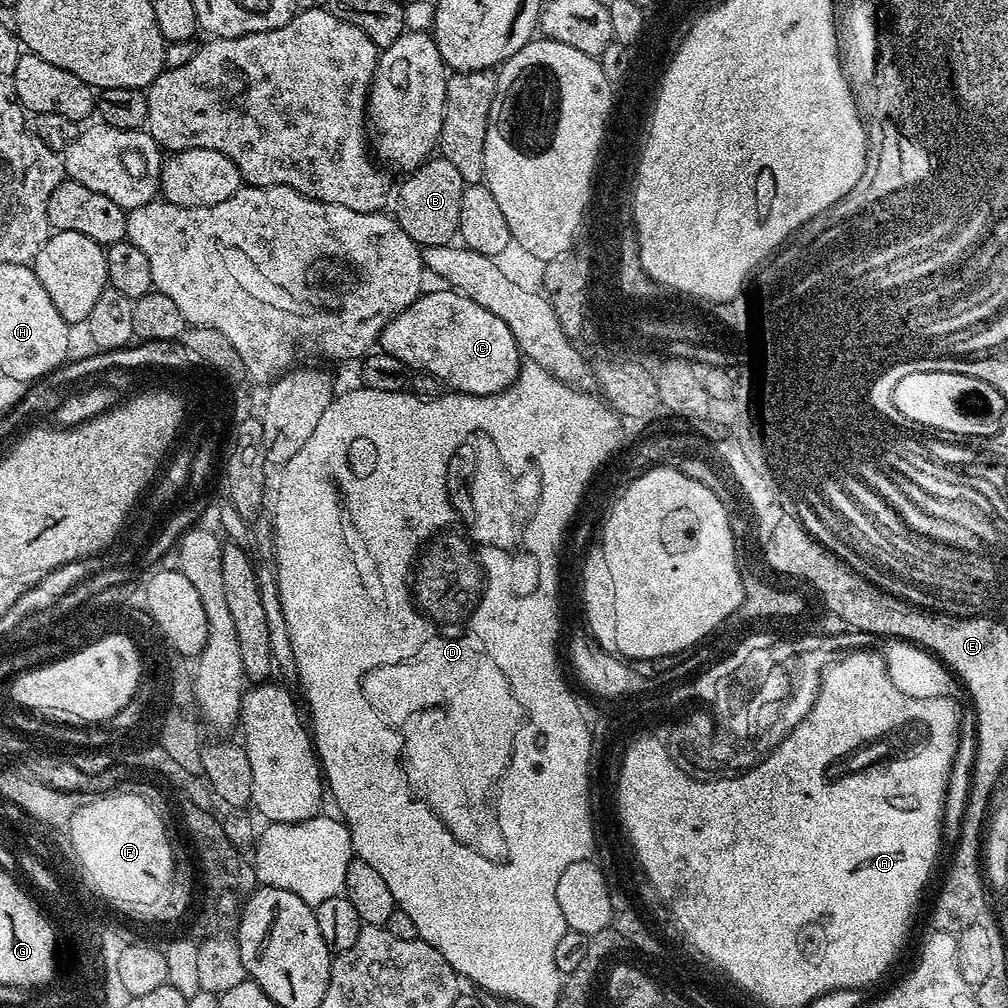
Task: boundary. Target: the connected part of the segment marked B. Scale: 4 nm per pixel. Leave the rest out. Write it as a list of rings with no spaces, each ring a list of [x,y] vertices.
[[[430,158],[403,179],[400,193],[396,196],[396,212],[394,211],[394,218],[402,230],[406,230],[413,242],[424,248],[449,243],[460,231],[462,194],[466,187],[462,174],[458,174],[449,160]]]

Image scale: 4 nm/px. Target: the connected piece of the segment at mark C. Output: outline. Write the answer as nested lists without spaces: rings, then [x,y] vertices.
[[[425,291],[411,306],[399,312],[381,332],[379,347],[386,354],[394,354],[394,358],[406,362],[409,370],[415,370],[417,373],[428,372],[432,376],[437,376],[441,385],[457,392],[475,396],[505,392],[520,377],[522,363],[520,343],[510,330],[510,326],[506,326],[506,322],[502,322],[498,314],[490,314],[490,310],[478,306],[478,302],[466,298],[461,292],[443,291]]]

